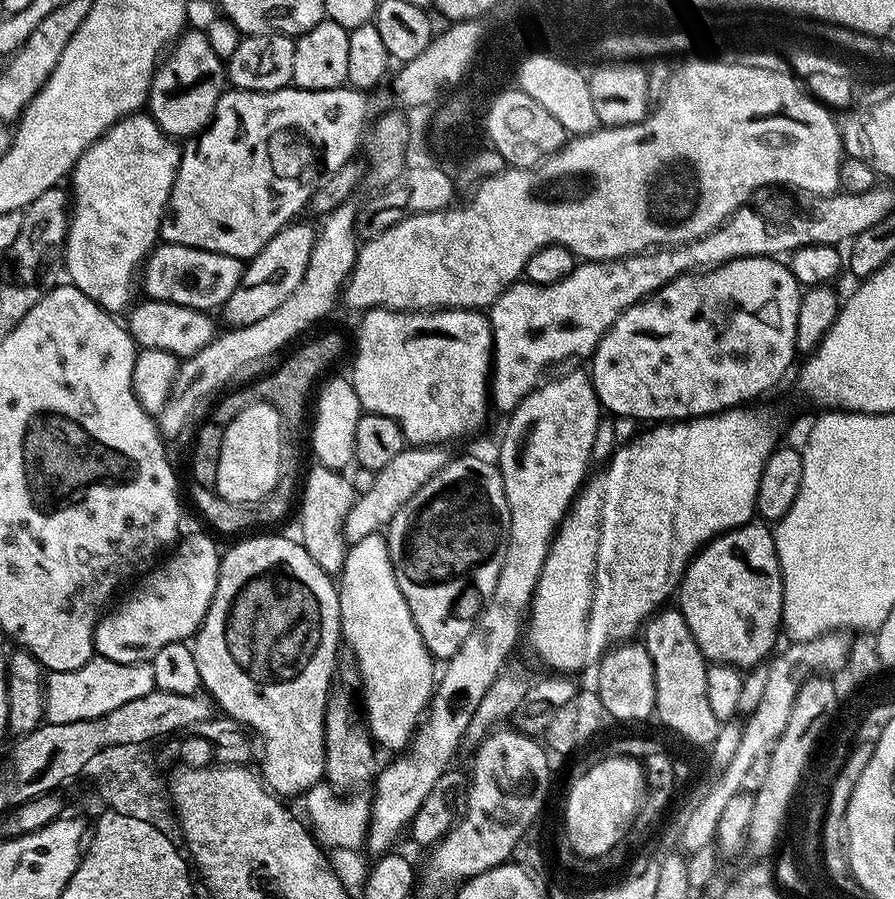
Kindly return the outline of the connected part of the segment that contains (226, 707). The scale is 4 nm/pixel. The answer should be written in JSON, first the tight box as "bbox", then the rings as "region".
{"bbox":[191,536,342,798],"region":[[[252,536],[249,540],[240,540],[229,552],[225,551],[220,557],[218,570],[218,586],[214,590],[214,598],[206,610],[206,618],[200,624],[191,645],[194,662],[198,662],[198,674],[203,691],[211,696],[215,707],[223,715],[229,716],[244,725],[249,732],[258,737],[258,744],[264,747],[264,753],[259,753],[259,775],[265,784],[281,798],[307,793],[309,788],[324,780],[324,715],[328,705],[328,693],[334,687],[334,673],[336,668],[336,655],[342,652],[342,637],[340,634],[340,593],[333,577],[323,572],[310,558],[299,539],[287,540],[284,536]]]}

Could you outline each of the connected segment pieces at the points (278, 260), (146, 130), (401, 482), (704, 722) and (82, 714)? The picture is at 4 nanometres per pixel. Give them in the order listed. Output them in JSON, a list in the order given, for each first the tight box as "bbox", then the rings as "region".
[{"bbox":[221,222,316,327],"region":[[[293,222],[283,228],[262,250],[247,263],[240,284],[235,288],[221,309],[229,327],[252,325],[282,306],[292,296],[309,265],[310,252],[316,240],[315,227],[302,222]]]},{"bbox":[64,114,181,314],"region":[[[133,114],[124,116],[114,127],[106,130],[104,136],[99,136],[72,168],[70,181],[76,187],[76,196],[74,192],[70,200],[64,266],[72,287],[82,290],[82,294],[86,294],[86,298],[90,298],[99,308],[120,314],[133,303],[132,275],[135,272],[137,275],[144,257],[160,240],[160,224],[168,207],[181,151],[181,145],[166,135],[151,115]]]},{"bbox":[345,446,450,545],"region":[[[408,446],[389,464],[382,466],[374,478],[373,489],[357,495],[350,506],[350,514],[346,514],[345,541],[353,545],[362,542],[362,538],[370,538],[370,534],[383,533],[394,514],[398,514],[398,510],[402,510],[402,506],[406,506],[406,502],[410,502],[410,498],[414,498],[414,494],[418,494],[418,490],[422,490],[422,486],[426,486],[426,482],[430,482],[430,478],[434,478],[434,474],[448,464],[450,453],[446,449],[444,446]]]},{"bbox":[642,606,722,746],"region":[[[665,606],[654,613],[642,629],[642,643],[650,654],[650,662],[654,662],[655,715],[682,739],[710,746],[722,723],[721,717],[714,714],[708,697],[710,664],[702,650],[698,650],[698,642],[694,642],[694,634],[690,634],[690,626],[679,607]]]},{"bbox":[44,655,156,724],"region":[[[93,655],[86,666],[78,666],[78,670],[47,673],[44,682],[44,720],[49,724],[61,724],[102,718],[102,714],[110,714],[110,710],[118,710],[118,706],[134,698],[142,698],[142,694],[150,694],[156,689],[151,663],[127,664]]]}]

